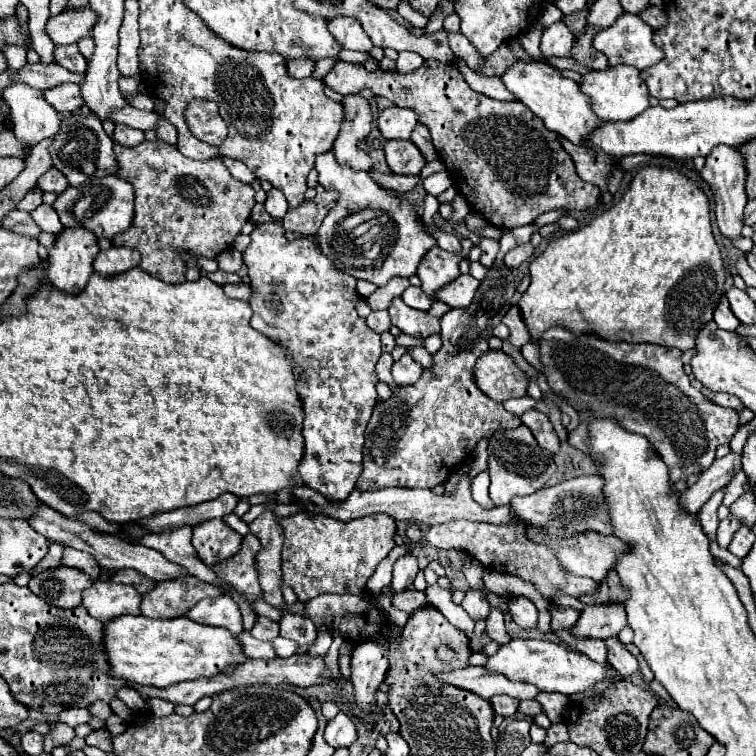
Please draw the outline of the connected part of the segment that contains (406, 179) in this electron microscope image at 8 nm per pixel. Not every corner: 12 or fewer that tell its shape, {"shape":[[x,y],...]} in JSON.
{"shape":[[369,170],[369,176],[393,192],[413,190],[417,176],[383,174]]}

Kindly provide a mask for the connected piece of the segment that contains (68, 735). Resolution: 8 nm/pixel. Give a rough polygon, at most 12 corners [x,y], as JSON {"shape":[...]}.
{"shape":[[50,722],[44,736],[44,751],[75,738],[73,728],[63,722]]}

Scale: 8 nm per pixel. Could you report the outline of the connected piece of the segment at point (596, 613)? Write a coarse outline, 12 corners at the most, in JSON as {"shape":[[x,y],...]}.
{"shape":[[623,604],[585,606],[573,634],[611,638],[627,624]]}

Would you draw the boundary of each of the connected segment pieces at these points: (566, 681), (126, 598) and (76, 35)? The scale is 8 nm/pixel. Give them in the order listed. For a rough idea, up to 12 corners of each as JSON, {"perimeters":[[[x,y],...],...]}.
{"perimeters":[[[513,638],[485,668],[567,696],[617,674],[557,642]],[[95,580],[83,592],[87,612],[109,622],[139,614],[141,594],[129,584]],[[91,6],[49,18],[47,34],[57,46],[75,44],[91,32]]]}

